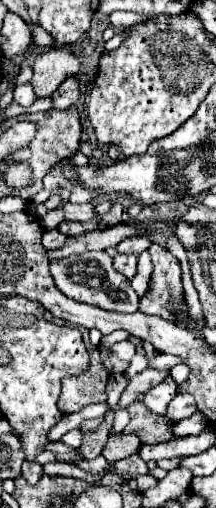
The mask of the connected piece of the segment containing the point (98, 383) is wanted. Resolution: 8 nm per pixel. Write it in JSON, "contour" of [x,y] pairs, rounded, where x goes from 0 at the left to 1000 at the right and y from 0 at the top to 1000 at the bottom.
{"contour":[[[449,685],[417,689],[421,719],[435,719],[435,746],[287,746],[287,770],[269,805],[315,817],[352,813],[417,793],[491,793],[491,746],[472,742],[481,719]]]}

